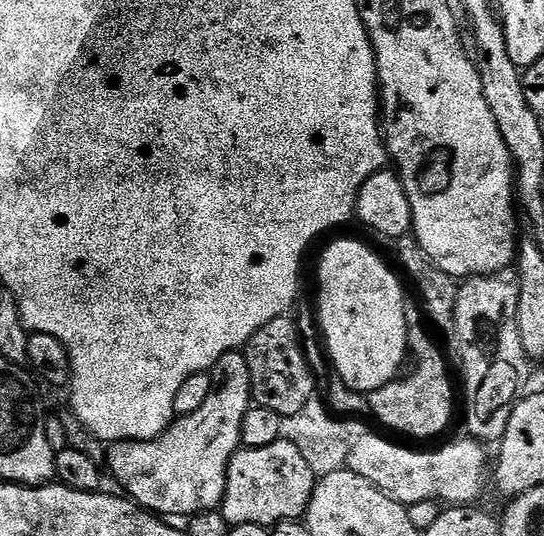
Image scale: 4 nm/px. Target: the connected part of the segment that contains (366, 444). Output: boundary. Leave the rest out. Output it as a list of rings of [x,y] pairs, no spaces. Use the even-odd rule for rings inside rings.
[[[365,432],[355,448],[351,448],[348,469],[363,476],[363,480],[371,480],[375,488],[406,508],[421,501],[468,506],[476,503],[485,490],[485,473],[490,473],[491,458],[485,455],[486,447],[482,443],[468,436],[462,438],[462,442],[449,442],[438,450],[421,451],[396,446],[377,434]]]

